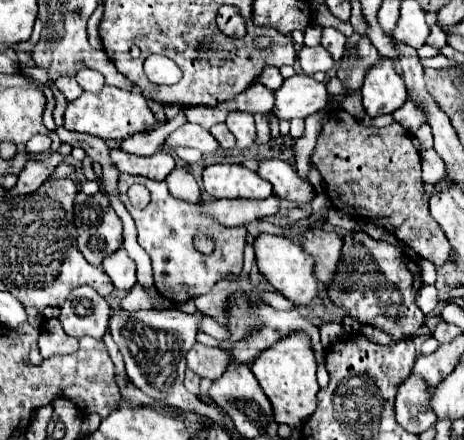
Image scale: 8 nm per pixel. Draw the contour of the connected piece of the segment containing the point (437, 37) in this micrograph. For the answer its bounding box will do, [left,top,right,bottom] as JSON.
[426,23,446,51]

